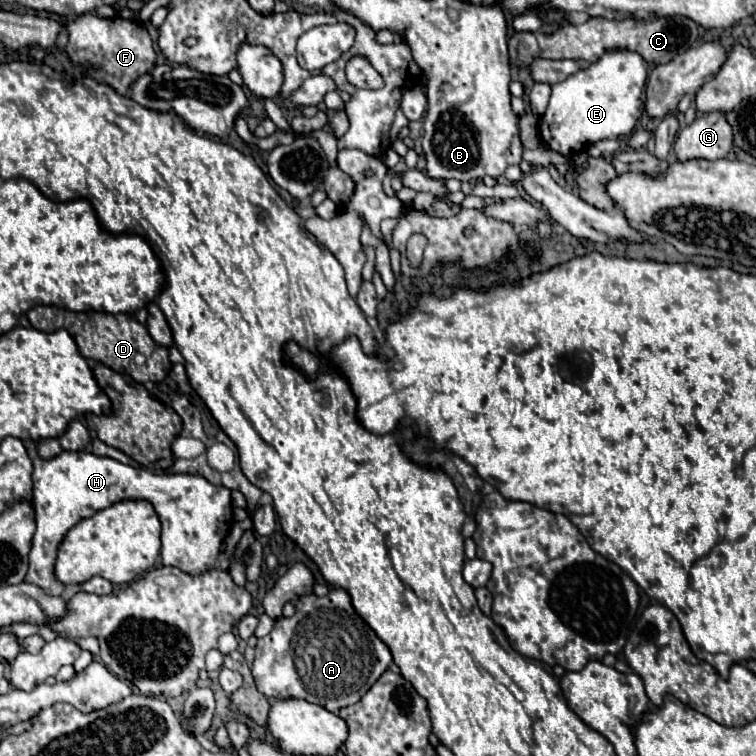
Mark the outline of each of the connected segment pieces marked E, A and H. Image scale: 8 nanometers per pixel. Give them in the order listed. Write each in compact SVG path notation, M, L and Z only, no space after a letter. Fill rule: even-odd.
M609 51L587 69L553 85L547 111L543 113L539 135L541 141L561 155L575 155L589 149L601 139L617 139L631 135L635 123L643 115L641 95L645 91L647 69L639 53Z
M331 589L329 595L303 595L297 605L293 617L275 619L273 631L255 645L255 661L253 661L253 679L257 689L271 701L279 699L305 699L309 703L317 703L331 713L339 713L341 707L357 703L371 685L389 669L393 663L393 655L389 647L375 635L375 631L357 615L351 605L351 597L345 589Z
M25 441L27 453L33 461L33 509L37 531L29 551L29 571L25 583L41 587L49 595L61 595L63 585L53 575L57 547L67 531L85 517L125 499L149 501L161 521L161 555L163 565L179 567L185 573L203 573L215 567L221 543L229 533L229 519L233 525L231 491L211 485L199 475L152 473L144 468L123 465L111 457L97 457L85 451L63 451L53 459L41 459L33 441Z

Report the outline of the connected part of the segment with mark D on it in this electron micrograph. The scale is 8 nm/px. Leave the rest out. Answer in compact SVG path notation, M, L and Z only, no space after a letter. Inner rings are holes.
M37 305L27 313L27 319L35 329L41 329L41 331L67 329L69 335L75 339L83 357L103 363L117 373L127 373L137 383L163 381L169 373L169 369L167 369L169 349L161 347L157 343L153 347L153 339L147 333L145 325L141 325L133 315L127 315L127 313L111 315L111 313L97 313L97 311L75 313L75 311L67 311L67 309L53 307L53 305L49 305L49 307ZM117 321L131 321L131 323L117 323Z

